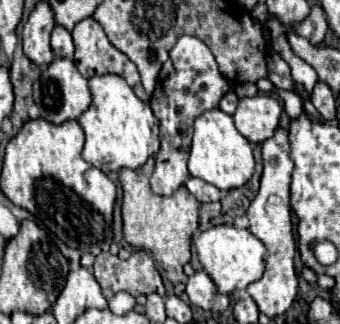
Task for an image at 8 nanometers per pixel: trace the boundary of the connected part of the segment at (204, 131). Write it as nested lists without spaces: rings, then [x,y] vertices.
[[[211,109],[195,119],[193,128],[193,143],[191,143],[191,153],[189,153],[191,177],[199,177],[199,179],[215,185],[221,191],[243,187],[253,175],[255,161],[253,161],[251,145],[235,129],[233,117],[219,109]]]

